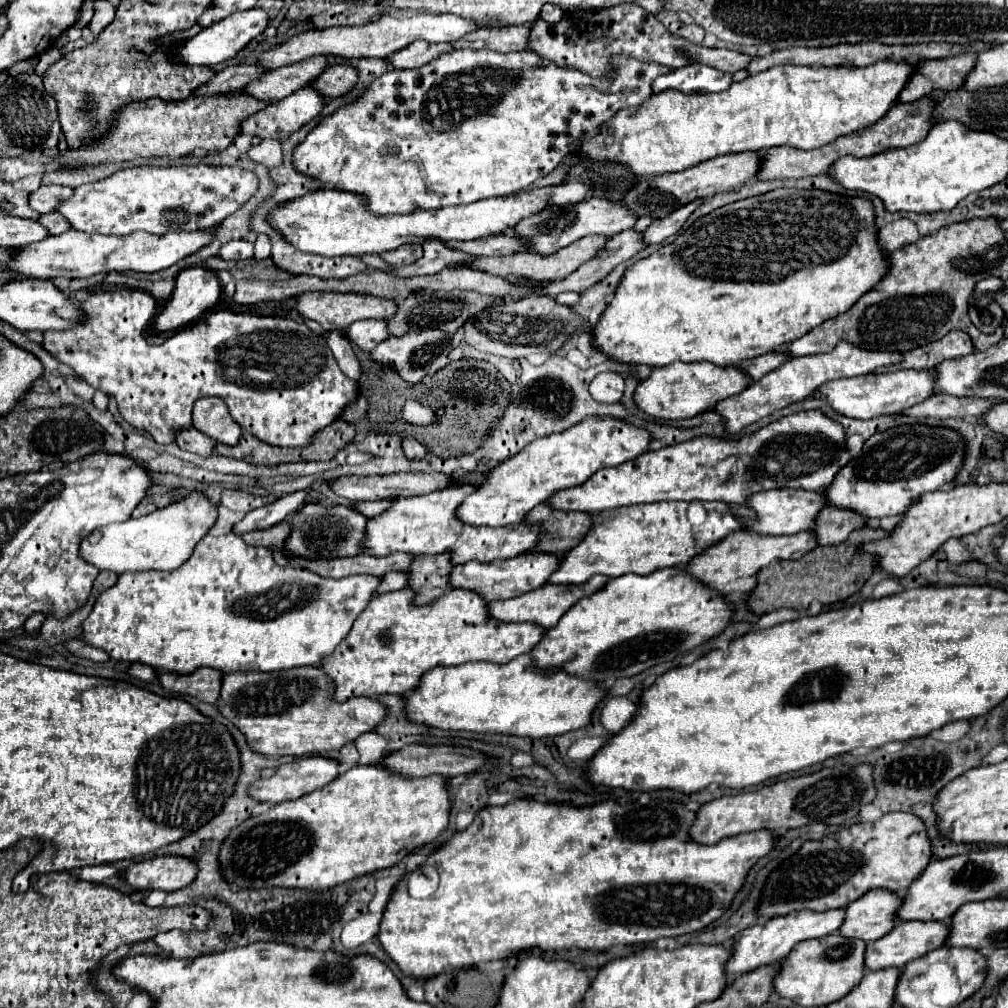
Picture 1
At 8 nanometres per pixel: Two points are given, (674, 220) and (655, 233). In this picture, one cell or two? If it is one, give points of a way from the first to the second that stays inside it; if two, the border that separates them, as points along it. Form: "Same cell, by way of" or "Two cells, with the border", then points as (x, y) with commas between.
Same cell, by way of (664, 226)

